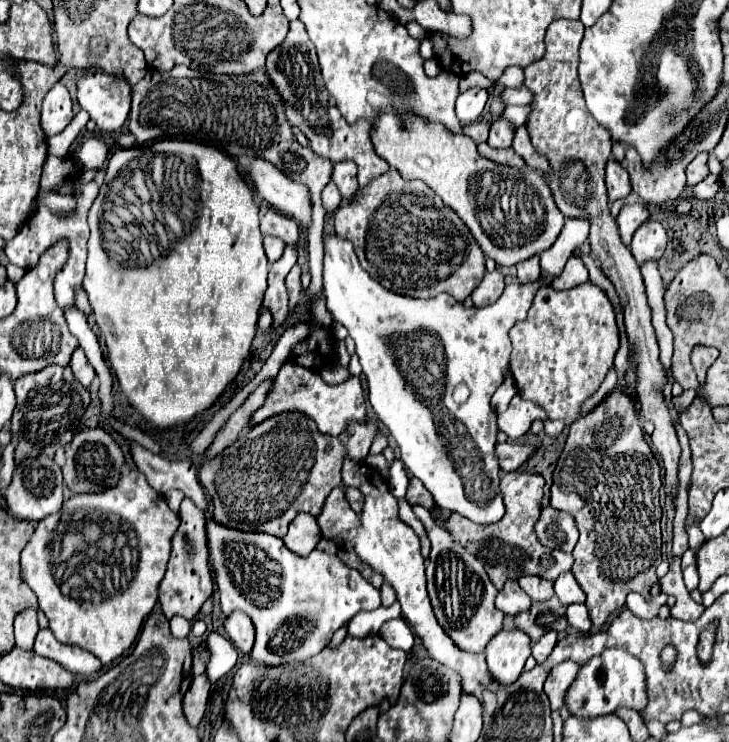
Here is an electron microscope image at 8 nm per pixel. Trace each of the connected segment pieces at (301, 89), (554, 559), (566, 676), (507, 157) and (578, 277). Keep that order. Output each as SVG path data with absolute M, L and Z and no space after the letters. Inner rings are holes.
M299 19L291 21L285 41L267 55L265 73L283 101L287 121L305 133L311 149L317 155L327 157L333 163L347 161L347 159L355 161L359 167L359 175L357 175L359 187L365 187L365 183L369 183L369 179L389 171L389 165L373 151L373 143L369 139L371 121L359 119L351 125L343 119L343 115L337 111L337 107L329 105L329 93L325 89L323 77L321 77L315 45L311 43L311 39ZM319 101L321 101L321 105L319 105Z
M517 471L505 473L501 479L501 493L503 493L507 513L501 519L501 523L483 527L467 519L461 519L461 515L451 515L451 519L447 521L447 529L453 535L453 539L457 539L463 545L469 545L469 543L475 545L477 549L475 555L485 563L485 569L497 589L503 587L507 577L515 577L515 575L537 575L537 577L555 581L559 573L569 571L573 565L573 555L557 549L547 549L537 541L533 525L537 523L541 515L539 503L543 497L543 485L545 485L545 479L541 475L529 475L529 473L517 473Z
M563 661L551 669L551 673L545 681L545 693L551 701L551 709L563 707L565 691L569 689L569 683L573 683L577 671L579 671L579 665L575 661Z
M479 143L477 149L481 151L481 155L485 155L487 159L491 159L495 163L503 163L503 165L517 167L517 169L523 169L525 167L525 161L513 149L493 149L487 143Z
M571 257L565 265L565 271L561 273L561 277L557 277L557 281L553 281L551 285L555 289L571 289L571 287L577 287L581 283L589 281L589 271L587 267L581 263L581 259L577 257Z

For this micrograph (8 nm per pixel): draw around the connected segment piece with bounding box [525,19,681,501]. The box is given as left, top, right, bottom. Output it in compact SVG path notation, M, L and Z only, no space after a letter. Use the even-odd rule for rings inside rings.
M557 19L549 25L545 43L547 53L545 59L531 63L525 67L525 85L535 93L533 111L529 115L527 127L531 135L531 143L537 151L541 151L551 167L553 175L547 175L549 187L553 191L555 203L565 217L587 219L591 223L589 229L589 245L591 253L597 257L601 271L613 283L619 297L625 299L625 327L629 337L629 363L633 363L635 371L635 389L641 401L641 415L655 423L655 431L651 435L651 447L661 457L665 469L665 493L675 501L677 497L677 469L681 447L671 425L669 411L663 403L659 387L663 385L663 367L657 361L659 349L655 331L651 325L651 309L647 305L645 285L639 273L639 265L633 259L631 251L621 243L617 235L615 219L609 213L607 205L607 189L605 189L605 163L611 157L611 135L605 127L597 125L595 119L585 111L585 101L581 95L581 85L577 77L579 65L579 43L583 39L583 23Z

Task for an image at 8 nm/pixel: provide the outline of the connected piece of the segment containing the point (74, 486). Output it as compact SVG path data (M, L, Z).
M81 429L73 435L73 441L65 449L65 465L61 467L65 485L73 493L95 493L117 485L123 467L123 451L113 441L113 437L103 429Z

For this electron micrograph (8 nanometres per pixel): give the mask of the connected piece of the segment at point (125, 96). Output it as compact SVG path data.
M85 71L77 79L77 101L101 133L115 133L121 129L131 107L131 85L101 71Z

